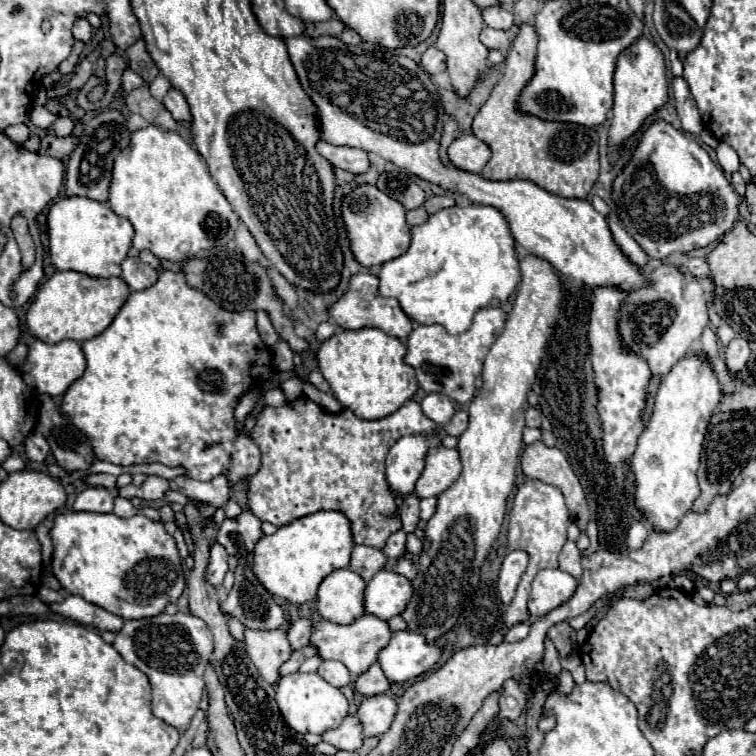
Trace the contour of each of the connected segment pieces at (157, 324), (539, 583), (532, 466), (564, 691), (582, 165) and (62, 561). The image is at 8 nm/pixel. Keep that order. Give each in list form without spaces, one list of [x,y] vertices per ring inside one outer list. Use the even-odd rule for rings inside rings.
[[[161,271],[159,279],[153,287],[143,289],[143,291],[131,291],[127,303],[123,305],[123,309],[117,313],[117,317],[113,319],[113,323],[97,337],[89,339],[83,343],[83,353],[87,357],[87,369],[85,373],[67,389],[65,397],[63,397],[63,405],[61,411],[63,415],[69,417],[69,421],[81,429],[91,445],[95,455],[101,461],[109,461],[115,465],[141,465],[141,463],[163,463],[167,467],[185,467],[185,475],[189,479],[195,481],[211,481],[219,475],[225,475],[229,481],[229,487],[237,485],[239,481],[249,479],[251,475],[255,475],[255,471],[259,469],[261,463],[261,455],[259,455],[259,447],[257,443],[251,439],[249,433],[241,433],[237,429],[237,419],[235,419],[235,409],[241,401],[241,397],[245,393],[249,393],[249,389],[253,387],[253,383],[257,381],[265,381],[271,379],[275,369],[271,363],[271,351],[269,347],[263,343],[263,339],[259,339],[259,331],[255,327],[255,311],[243,311],[243,313],[229,313],[223,311],[219,307],[215,307],[205,295],[201,295],[199,291],[191,291],[191,287],[185,283],[181,273],[173,273],[173,271]]]
[[[543,569],[533,579],[533,591],[529,597],[529,615],[533,619],[543,617],[551,609],[565,603],[575,593],[577,581],[561,569]]]
[[[531,443],[531,445],[525,447],[525,451],[523,451],[523,455],[521,455],[521,469],[523,469],[523,473],[525,473],[529,479],[539,479],[539,481],[543,481],[543,483],[551,483],[551,485],[555,485],[555,487],[561,489],[561,493],[563,493],[563,497],[565,497],[565,503],[567,503],[567,507],[569,507],[569,511],[571,511],[571,515],[573,515],[573,521],[575,521],[577,527],[581,529],[581,535],[579,535],[579,539],[577,539],[577,547],[579,547],[581,551],[585,551],[585,549],[589,547],[589,537],[587,537],[587,533],[585,533],[587,523],[589,523],[589,511],[587,511],[589,507],[587,507],[585,493],[583,493],[583,489],[581,489],[581,483],[579,483],[579,479],[575,477],[575,473],[571,471],[567,457],[565,457],[557,447],[551,449],[551,447],[547,447],[547,445],[543,445],[543,443]]]
[[[563,669],[563,673],[559,675],[559,685],[557,685],[557,691],[559,691],[561,695],[569,695],[569,693],[573,691],[573,687],[575,687],[575,683],[573,683],[573,679],[571,679],[571,673]]]
[[[521,23],[519,35],[515,37],[505,59],[505,75],[473,119],[473,133],[493,151],[493,157],[481,175],[493,181],[529,179],[549,193],[585,199],[599,175],[599,135],[595,127],[553,123],[535,115],[527,115],[519,109],[519,95],[535,75],[535,47],[535,25]]]
[[[63,513],[55,517],[51,539],[55,547],[53,573],[65,591],[123,619],[153,617],[161,613],[165,605],[177,603],[185,589],[175,539],[165,531],[163,523],[155,523],[143,513],[131,519],[113,513]],[[115,599],[139,605],[141,613],[127,613],[127,607],[115,609]],[[149,605],[151,609],[145,609]]]

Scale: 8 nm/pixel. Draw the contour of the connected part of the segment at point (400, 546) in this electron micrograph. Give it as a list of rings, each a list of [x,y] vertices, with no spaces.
[[[403,529],[397,531],[397,533],[393,533],[393,535],[387,539],[387,543],[385,543],[385,547],[383,547],[383,553],[385,553],[391,561],[403,557],[403,555],[407,553],[407,549],[405,549],[405,539],[407,539],[407,533],[405,533]]]

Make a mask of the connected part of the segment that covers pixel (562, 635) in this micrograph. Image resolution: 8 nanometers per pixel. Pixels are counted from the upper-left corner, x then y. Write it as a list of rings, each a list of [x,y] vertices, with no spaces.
[[[559,623],[559,625],[555,625],[555,627],[549,629],[549,637],[555,641],[559,655],[569,657],[571,643],[573,643],[573,639],[571,639],[573,637],[573,631],[571,631],[571,627],[567,623]]]

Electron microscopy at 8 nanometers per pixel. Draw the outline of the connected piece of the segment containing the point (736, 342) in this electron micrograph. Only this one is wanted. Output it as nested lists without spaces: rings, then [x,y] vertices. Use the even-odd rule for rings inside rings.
[[[741,337],[733,339],[733,341],[727,345],[727,349],[725,349],[725,361],[727,361],[729,371],[731,371],[735,377],[739,375],[739,371],[745,369],[747,361],[749,361],[749,353],[751,353],[751,351],[749,351],[749,345],[747,345],[747,341],[741,339]]]

